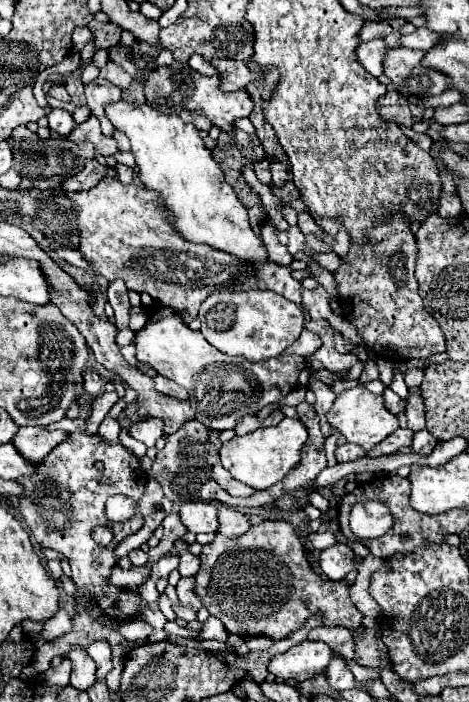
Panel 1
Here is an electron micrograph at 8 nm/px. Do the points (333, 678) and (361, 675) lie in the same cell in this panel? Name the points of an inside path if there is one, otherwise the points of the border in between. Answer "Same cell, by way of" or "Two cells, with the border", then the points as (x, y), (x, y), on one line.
Two cells, with the border (347, 661), (348, 668), (352, 671), (352, 674), (354, 674), (357, 682)

